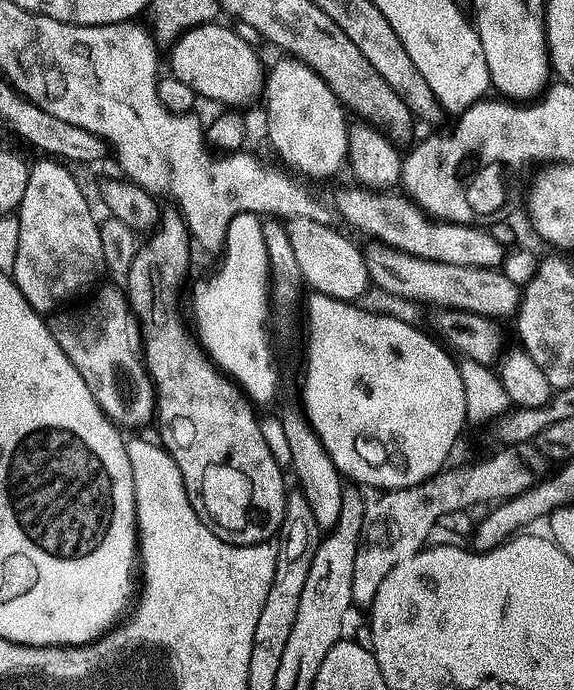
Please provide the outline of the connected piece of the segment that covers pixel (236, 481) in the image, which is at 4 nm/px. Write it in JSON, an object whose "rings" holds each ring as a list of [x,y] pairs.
{"rings":[[[176,210],[165,211],[156,234],[149,244],[145,243],[141,247],[134,258],[134,266],[130,266],[130,274],[126,278],[126,295],[129,308],[140,321],[142,355],[146,371],[152,378],[152,388],[156,392],[154,420],[157,425],[160,423],[159,443],[172,455],[174,462],[178,462],[194,510],[218,538],[233,546],[269,543],[279,533],[286,514],[289,489],[284,488],[285,469],[278,466],[270,447],[266,446],[260,429],[261,417],[256,416],[248,405],[251,404],[249,397],[216,367],[208,353],[194,339],[190,328],[188,333],[176,309],[176,296],[172,291],[187,274],[194,251],[184,217]]]}

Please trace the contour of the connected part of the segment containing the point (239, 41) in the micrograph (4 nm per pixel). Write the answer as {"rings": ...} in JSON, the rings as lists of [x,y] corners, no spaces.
{"rings":[[[223,23],[207,24],[201,28],[191,28],[184,37],[171,45],[171,75],[186,82],[197,97],[217,100],[224,106],[240,106],[251,100],[259,101],[264,94],[266,64],[260,61],[257,49],[237,34],[235,27],[223,28]]]}

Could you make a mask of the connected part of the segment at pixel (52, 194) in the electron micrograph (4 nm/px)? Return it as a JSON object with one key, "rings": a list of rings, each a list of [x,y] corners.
{"rings":[[[52,158],[41,161],[31,167],[30,182],[27,183],[26,195],[18,213],[18,257],[11,276],[31,308],[40,315],[48,316],[60,304],[88,289],[105,267],[100,224],[95,220],[77,180],[67,165]]]}

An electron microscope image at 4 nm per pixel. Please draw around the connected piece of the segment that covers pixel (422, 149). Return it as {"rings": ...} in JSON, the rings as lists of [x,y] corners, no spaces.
{"rings":[[[436,132],[434,136],[422,141],[410,154],[403,159],[401,187],[405,195],[418,205],[431,219],[441,223],[473,225],[477,219],[474,212],[464,208],[463,188],[456,184],[462,177],[462,166],[468,163],[472,148],[464,148],[464,144],[444,144],[448,137],[444,132]]]}

